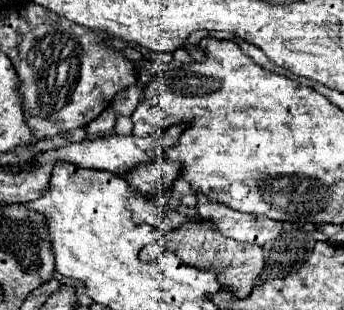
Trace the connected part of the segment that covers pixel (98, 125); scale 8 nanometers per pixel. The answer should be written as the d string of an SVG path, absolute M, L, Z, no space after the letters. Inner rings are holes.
M105 110L99 118L95 118L93 122L89 122L85 126L87 134L99 134L99 132L111 132L115 126L115 114L111 114L111 110Z

